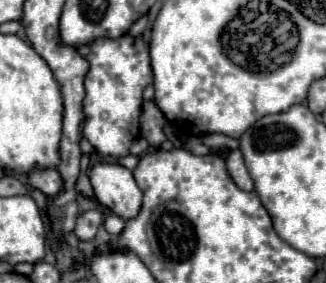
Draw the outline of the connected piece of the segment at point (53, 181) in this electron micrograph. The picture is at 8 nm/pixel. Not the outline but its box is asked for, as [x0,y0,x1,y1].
[28,169,64,195]

